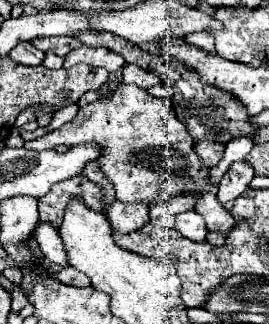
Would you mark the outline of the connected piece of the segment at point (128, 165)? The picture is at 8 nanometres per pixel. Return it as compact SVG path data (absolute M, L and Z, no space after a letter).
M120 84L108 100L96 100L82 106L72 122L66 122L62 128L42 138L26 142L26 148L42 152L62 144L72 148L90 142L100 146L100 156L96 162L102 174L114 184L116 198L120 202L152 204L162 198L164 190L178 188L182 194L194 194L196 200L192 210L206 220L208 230L228 232L232 228L230 212L216 198L218 186L210 180L210 168L206 168L198 158L194 138L176 118L166 100L148 94L144 88Z

